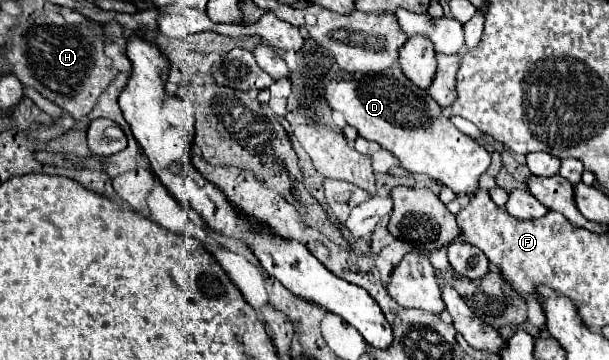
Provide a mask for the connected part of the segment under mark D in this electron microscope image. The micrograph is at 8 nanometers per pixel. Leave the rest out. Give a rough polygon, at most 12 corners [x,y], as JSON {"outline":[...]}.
{"outline":[[395,63],[321,95],[409,173],[475,193],[489,153]]}

